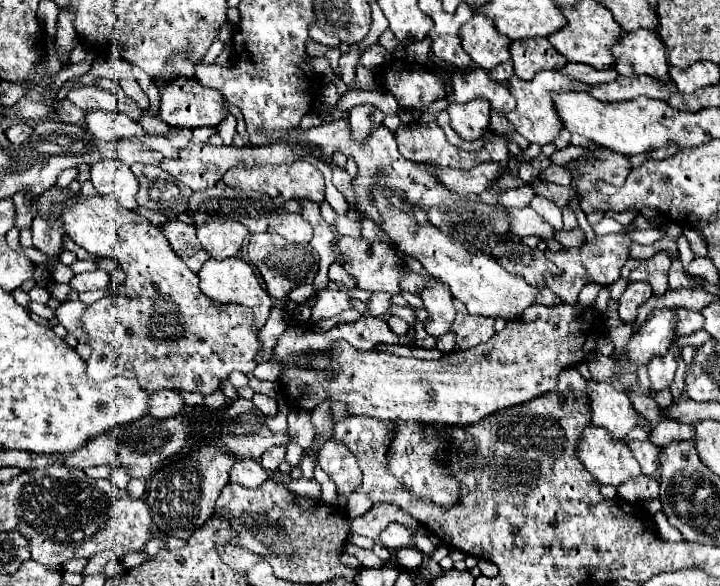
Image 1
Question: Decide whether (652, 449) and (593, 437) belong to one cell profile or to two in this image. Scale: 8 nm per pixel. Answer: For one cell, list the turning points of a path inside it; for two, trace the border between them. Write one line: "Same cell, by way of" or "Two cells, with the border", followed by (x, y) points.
Two cells, with the border (623, 441), (623, 443), (630, 449), (631, 455), (634, 456), (634, 458), (638, 461), (638, 464), (640, 465), (640, 468), (643, 472), (643, 476)

